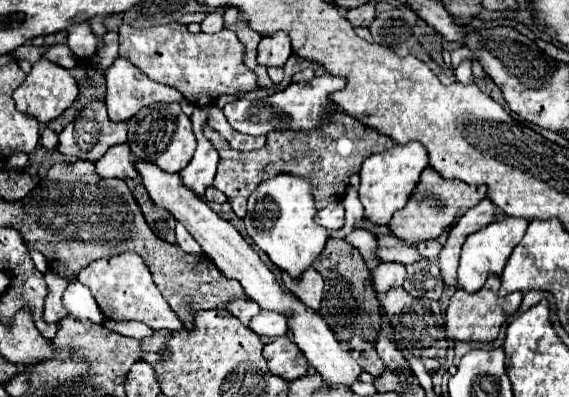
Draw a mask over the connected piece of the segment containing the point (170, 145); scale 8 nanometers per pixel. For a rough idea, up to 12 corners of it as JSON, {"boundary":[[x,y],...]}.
{"boundary":[[176,102],[128,120],[136,158],[180,172],[196,150],[190,118]]}

